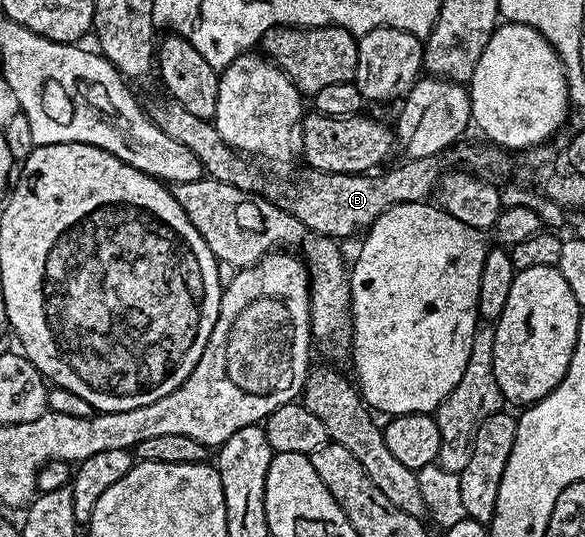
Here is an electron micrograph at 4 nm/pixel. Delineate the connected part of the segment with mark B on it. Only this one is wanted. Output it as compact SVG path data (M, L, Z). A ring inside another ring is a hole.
M171 98L164 99L148 105L150 118L155 126L159 126L159 130L163 130L163 134L175 138L175 142L183 142L183 146L187 146L187 150L199 158L202 173L208 179L227 182L227 186L235 186L244 192L260 194L295 219L302 220L309 231L318 232L320 236L332 236L338 242L348 236L364 233L379 218L379 214L391 206L428 201L443 175L442 157L436 155L418 160L406 159L403 164L397 164L387 172L378 174L320 172L307 166L303 172L297 172L294 176L273 176L269 180L268 174L257 165L260 163L235 151L227 146L227 142L223 142L223 138L219 138L219 130L212 120L195 118L195 114L183 110L179 102Z

